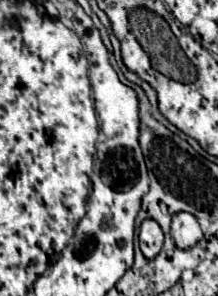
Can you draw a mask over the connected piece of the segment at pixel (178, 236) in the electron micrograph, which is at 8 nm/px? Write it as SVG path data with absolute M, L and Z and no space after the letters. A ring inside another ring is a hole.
M176 213L172 217L172 231L170 233L172 233L172 239L178 249L190 249L202 237L202 229L200 229L196 217L190 213Z

